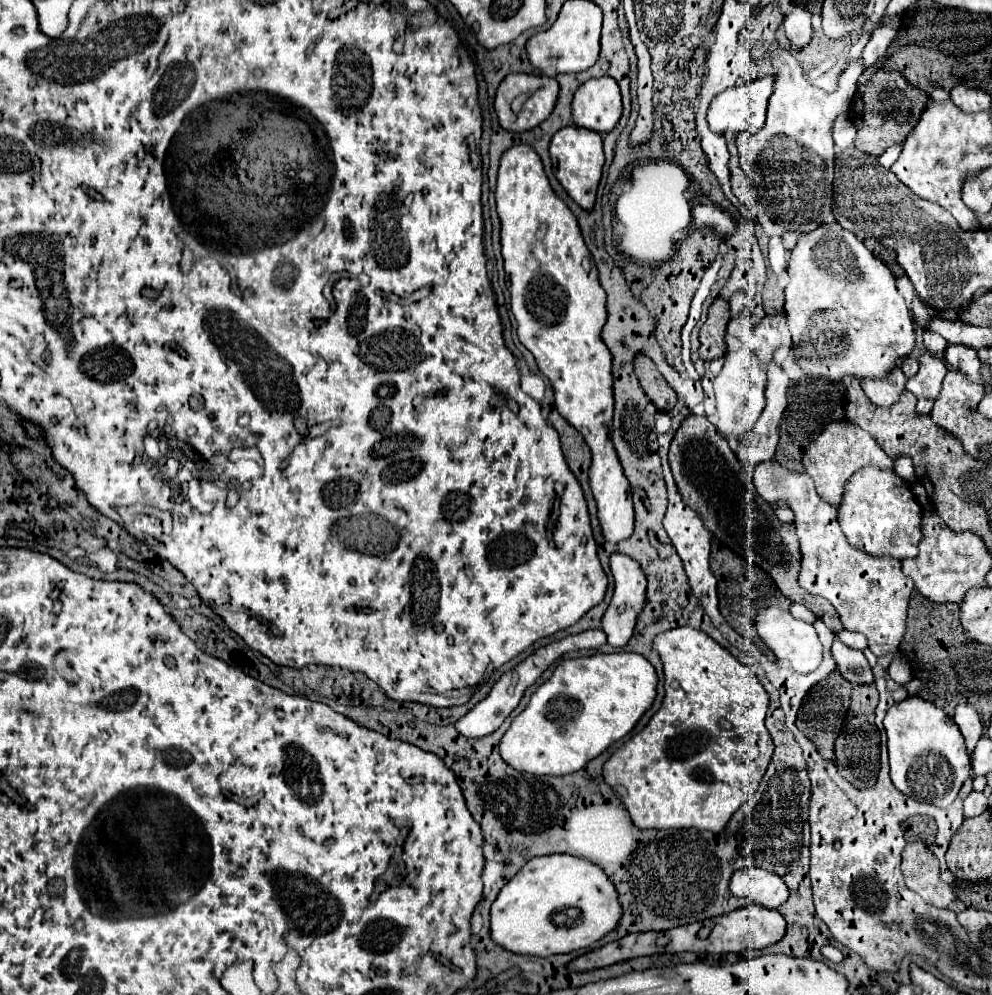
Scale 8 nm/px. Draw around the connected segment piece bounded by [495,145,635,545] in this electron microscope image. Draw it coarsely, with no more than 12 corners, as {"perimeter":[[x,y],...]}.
{"perimeter":[[541,157],[495,197],[519,341],[591,447],[601,533],[631,537],[605,291]]}

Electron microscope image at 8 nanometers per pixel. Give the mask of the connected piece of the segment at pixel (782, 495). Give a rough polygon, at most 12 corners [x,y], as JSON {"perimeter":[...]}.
{"perimeter":[[763,461],[750,477],[789,501],[799,585],[829,599],[877,657],[905,633],[913,581],[849,547],[807,473]]}

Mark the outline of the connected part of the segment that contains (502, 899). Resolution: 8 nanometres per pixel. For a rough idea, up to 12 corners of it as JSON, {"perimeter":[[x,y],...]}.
{"perimeter":[[529,859],[491,905],[517,955],[589,947],[617,927],[587,859]]}

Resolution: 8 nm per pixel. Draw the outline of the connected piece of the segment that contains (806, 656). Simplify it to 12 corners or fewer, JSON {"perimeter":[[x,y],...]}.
{"perimeter":[[767,607],[757,615],[759,637],[795,671],[821,663],[813,625]]}

